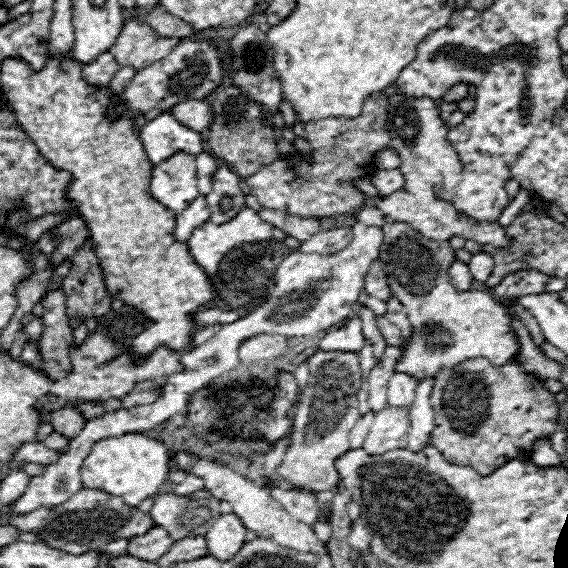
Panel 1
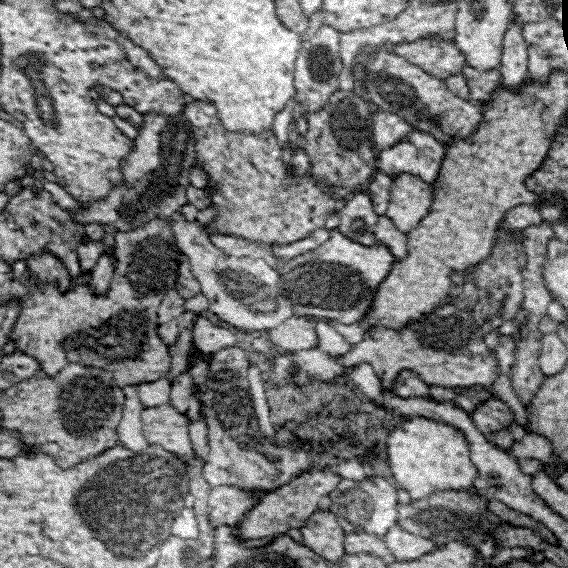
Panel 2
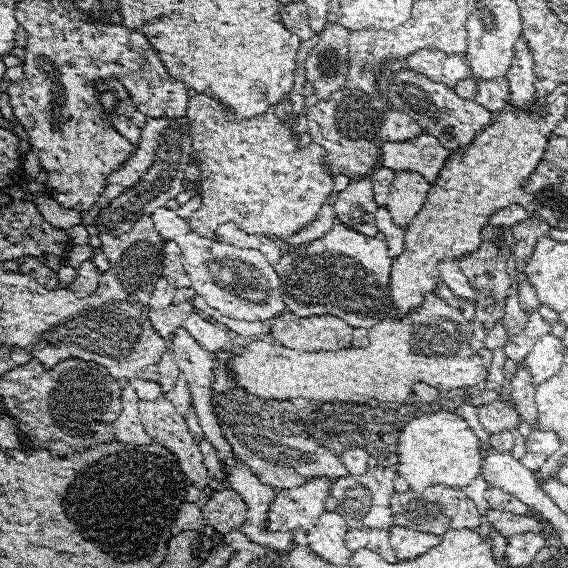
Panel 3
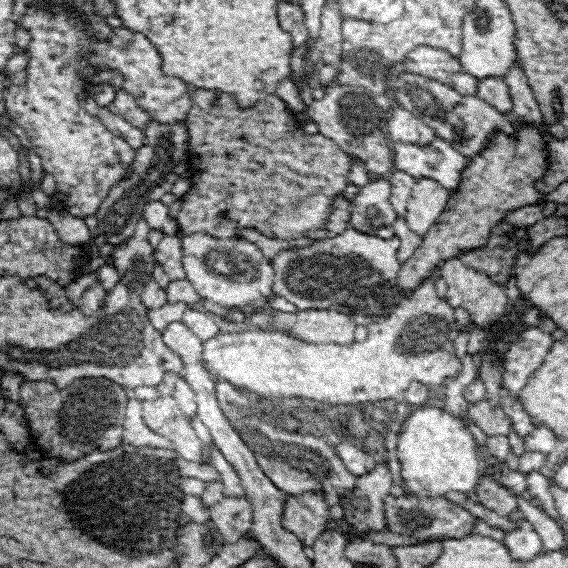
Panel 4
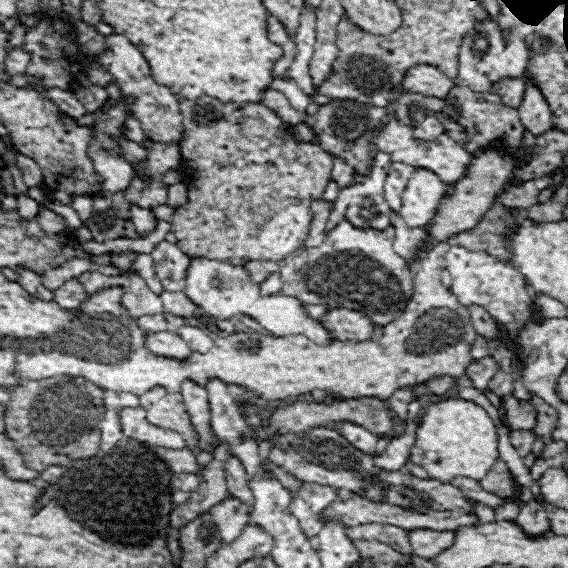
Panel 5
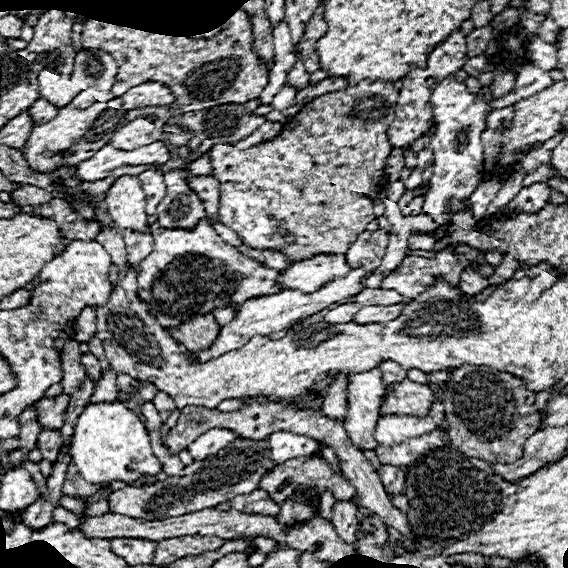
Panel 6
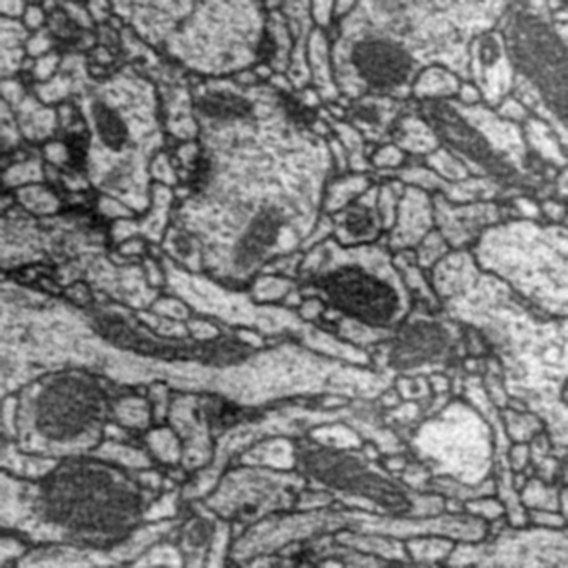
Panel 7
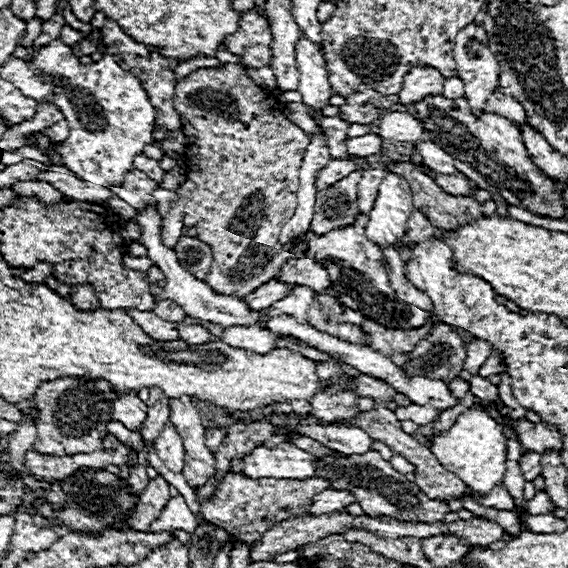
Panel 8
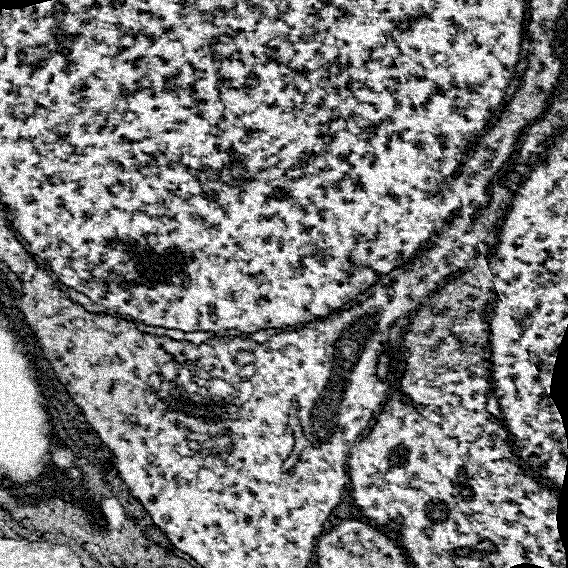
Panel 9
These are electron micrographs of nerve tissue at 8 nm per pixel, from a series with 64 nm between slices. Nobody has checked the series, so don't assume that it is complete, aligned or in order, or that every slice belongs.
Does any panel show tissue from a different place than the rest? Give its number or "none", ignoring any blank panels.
9

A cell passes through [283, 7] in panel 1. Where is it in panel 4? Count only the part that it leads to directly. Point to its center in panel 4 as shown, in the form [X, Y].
[292, 19]

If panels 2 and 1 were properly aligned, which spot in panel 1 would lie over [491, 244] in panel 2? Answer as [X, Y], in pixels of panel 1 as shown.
[99, 238]

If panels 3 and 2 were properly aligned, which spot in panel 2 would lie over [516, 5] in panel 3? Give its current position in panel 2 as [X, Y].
[508, 0]

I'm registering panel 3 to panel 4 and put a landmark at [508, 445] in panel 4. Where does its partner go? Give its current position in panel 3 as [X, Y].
[518, 444]

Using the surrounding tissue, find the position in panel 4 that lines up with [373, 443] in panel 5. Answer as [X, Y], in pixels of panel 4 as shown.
[361, 457]

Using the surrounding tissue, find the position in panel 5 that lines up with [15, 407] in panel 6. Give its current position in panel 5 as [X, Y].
[563, 412]

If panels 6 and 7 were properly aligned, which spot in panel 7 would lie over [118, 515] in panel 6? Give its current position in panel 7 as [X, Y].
[441, 516]

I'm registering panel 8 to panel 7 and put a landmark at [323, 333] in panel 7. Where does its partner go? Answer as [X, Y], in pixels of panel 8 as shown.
[334, 338]

